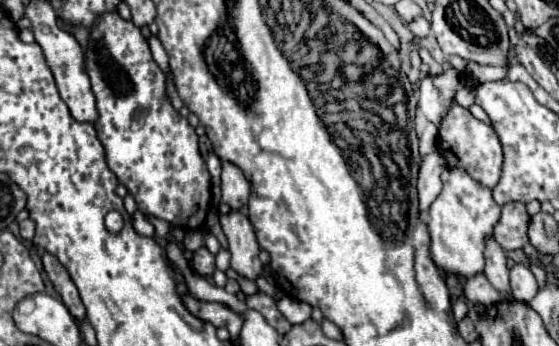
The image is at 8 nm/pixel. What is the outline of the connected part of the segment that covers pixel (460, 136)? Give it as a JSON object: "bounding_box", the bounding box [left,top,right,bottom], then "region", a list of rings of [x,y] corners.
{"bounding_box":[440,101,502,187],"region":[[[454,101],[440,127],[440,153],[450,167],[462,167],[486,187],[495,187],[502,173],[502,145],[492,127],[478,121]]]}

